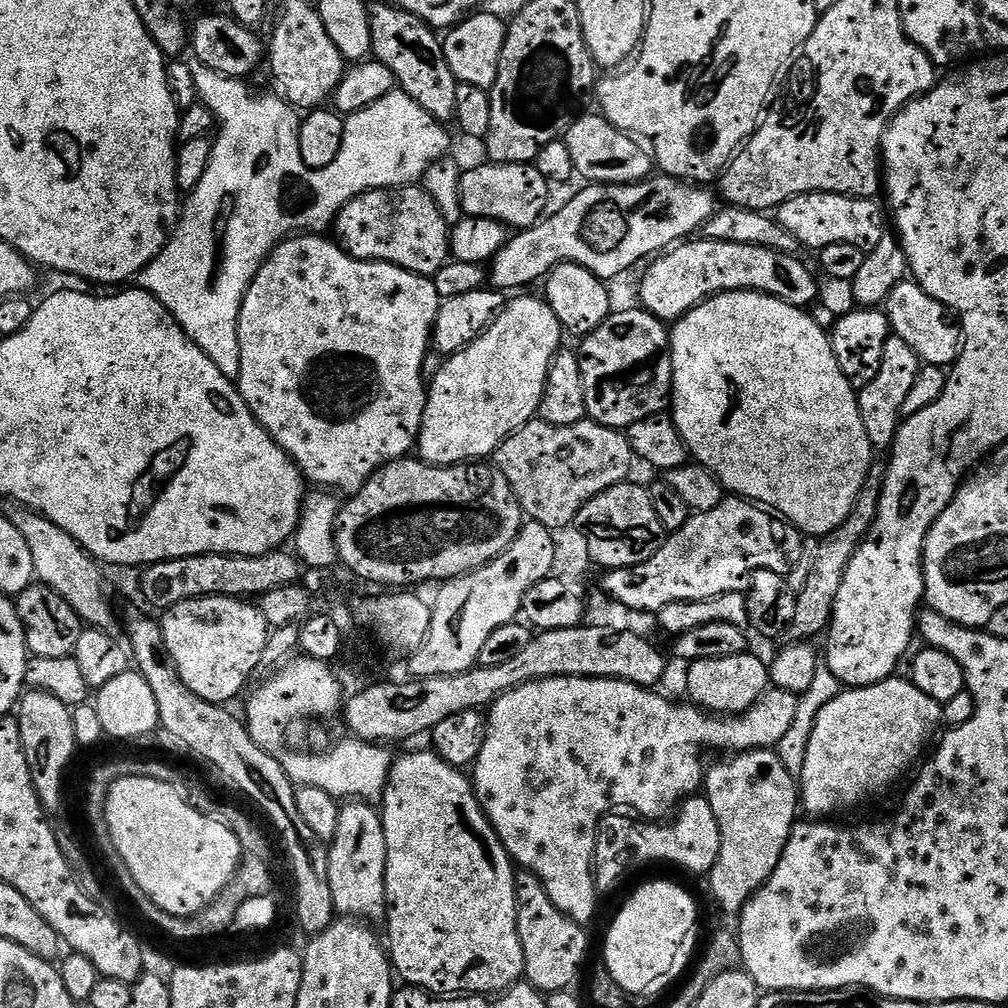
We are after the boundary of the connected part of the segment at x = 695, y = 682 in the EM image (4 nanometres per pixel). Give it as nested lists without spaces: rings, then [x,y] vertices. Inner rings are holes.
[[[749,650],[734,658],[702,658],[693,660],[688,668],[688,696],[695,707],[709,714],[735,714],[750,710],[770,687],[770,668]]]

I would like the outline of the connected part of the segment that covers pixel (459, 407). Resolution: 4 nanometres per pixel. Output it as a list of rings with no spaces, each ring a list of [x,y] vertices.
[[[520,294],[517,300],[509,299],[501,312],[494,318],[494,322],[485,330],[482,335],[474,342],[470,342],[470,346],[463,348],[458,354],[447,357],[443,361],[444,365],[436,372],[436,377],[431,377],[430,383],[427,385],[428,401],[424,407],[424,417],[420,423],[420,438],[418,441],[418,456],[425,464],[435,464],[437,466],[451,466],[453,464],[466,464],[469,462],[480,462],[485,458],[491,457],[495,453],[498,445],[510,434],[517,432],[522,426],[526,426],[531,420],[537,419],[540,403],[544,397],[544,383],[548,377],[548,371],[552,365],[552,360],[556,357],[556,353],[561,351],[562,344],[560,339],[565,339],[566,333],[560,327],[558,322],[558,314],[554,314],[554,310],[548,305],[547,300],[536,296],[524,296],[528,294]]]

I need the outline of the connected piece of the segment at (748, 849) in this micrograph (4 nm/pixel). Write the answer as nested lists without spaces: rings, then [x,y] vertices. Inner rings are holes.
[[[759,748],[717,760],[720,761],[713,768],[711,765],[705,771],[702,785],[722,834],[718,862],[714,862],[710,873],[712,896],[722,911],[739,914],[749,898],[774,874],[792,828],[798,822],[796,808],[798,812],[801,807],[800,793],[797,777],[787,772],[775,751]]]

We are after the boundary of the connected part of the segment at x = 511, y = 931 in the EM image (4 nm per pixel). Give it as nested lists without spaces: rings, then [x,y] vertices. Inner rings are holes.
[[[427,750],[428,752],[408,752],[405,756],[397,755],[392,761],[392,769],[388,774],[388,781],[384,787],[384,798],[379,805],[378,811],[380,821],[384,827],[386,834],[386,921],[388,920],[388,940],[386,936],[386,951],[392,961],[392,966],[397,977],[404,979],[405,985],[413,988],[422,988],[429,994],[437,996],[453,997],[457,994],[499,994],[508,991],[513,984],[517,983],[524,976],[524,955],[522,954],[522,942],[518,938],[518,926],[516,925],[516,891],[514,890],[514,882],[516,881],[517,869],[514,867],[514,861],[508,852],[502,846],[502,842],[498,838],[498,834],[494,830],[492,823],[486,818],[486,814],[482,810],[478,798],[474,791],[474,785],[467,775],[461,769],[450,766],[440,757],[435,750]]]

